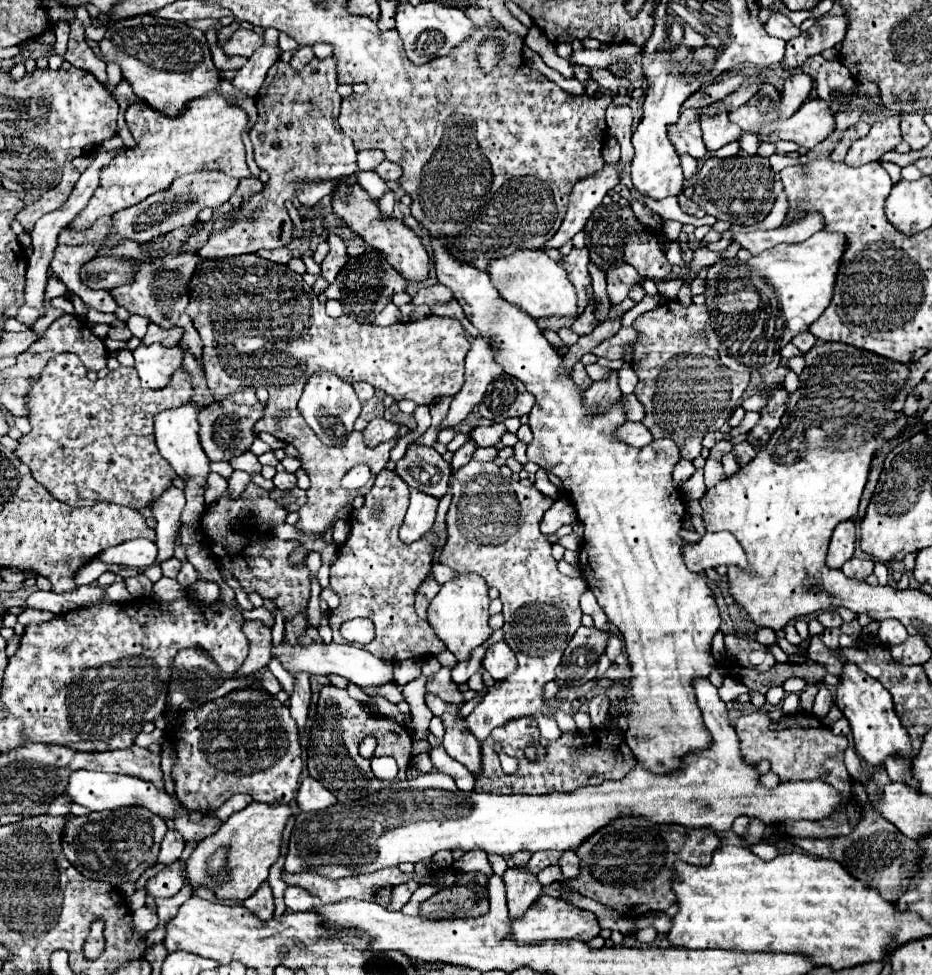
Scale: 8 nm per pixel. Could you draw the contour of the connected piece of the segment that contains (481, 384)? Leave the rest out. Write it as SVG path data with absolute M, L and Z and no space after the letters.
M481 334L473 338L471 350L465 358L465 384L453 398L449 412L441 422L441 430L461 424L469 416L469 412L473 412L473 408L483 400L489 382L493 382L495 376L503 374L501 366L495 362L495 354L497 350L491 346L489 338Z

